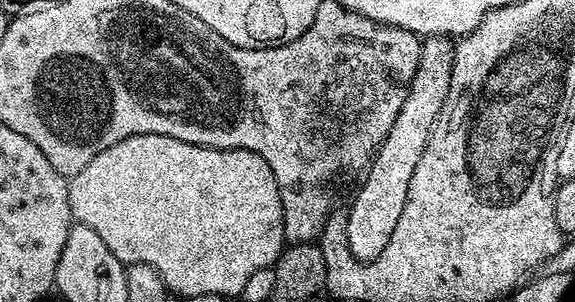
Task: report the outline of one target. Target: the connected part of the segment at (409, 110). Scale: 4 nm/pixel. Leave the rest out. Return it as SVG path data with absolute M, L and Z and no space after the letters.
M429 35L422 40L419 68L417 73L413 73L413 81L406 84L401 113L397 113L393 129L383 138L383 144L370 160L366 168L367 176L364 177L351 208L346 208L345 211L347 244L354 259L370 261L378 257L381 249L385 249L393 229L397 229L397 217L401 217L401 209L405 207L413 169L417 161L421 161L421 153L425 153L425 145L429 145L429 133L433 133L433 125L437 125L445 97L449 97L454 60L455 43L448 36Z

